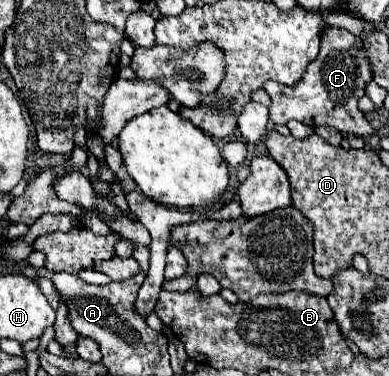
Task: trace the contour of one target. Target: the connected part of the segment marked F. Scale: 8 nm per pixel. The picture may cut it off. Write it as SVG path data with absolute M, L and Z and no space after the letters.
M327 25L321 33L319 57L313 63L309 63L303 79L297 85L287 87L275 81L263 83L263 89L271 99L269 121L273 121L275 125L285 125L291 119L297 119L311 127L331 125L341 133L357 135L355 129L361 125L361 119L369 123L357 107L357 99L365 95L365 83L369 81L369 61L365 59L361 41L347 29Z

